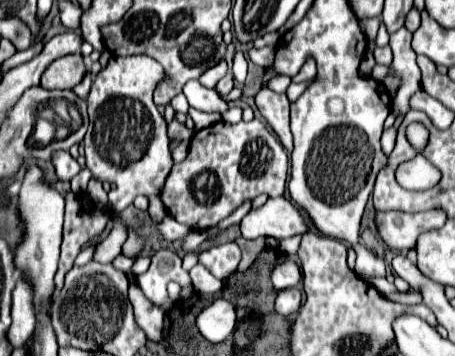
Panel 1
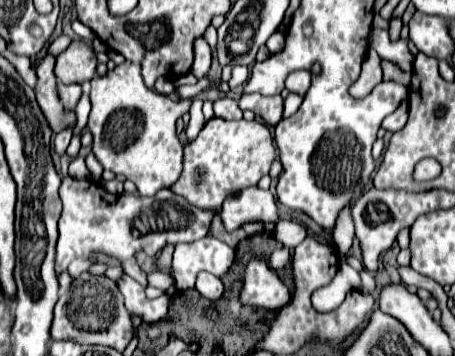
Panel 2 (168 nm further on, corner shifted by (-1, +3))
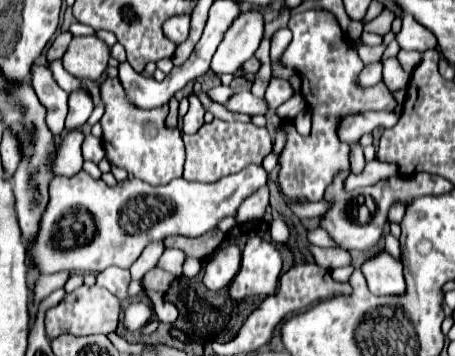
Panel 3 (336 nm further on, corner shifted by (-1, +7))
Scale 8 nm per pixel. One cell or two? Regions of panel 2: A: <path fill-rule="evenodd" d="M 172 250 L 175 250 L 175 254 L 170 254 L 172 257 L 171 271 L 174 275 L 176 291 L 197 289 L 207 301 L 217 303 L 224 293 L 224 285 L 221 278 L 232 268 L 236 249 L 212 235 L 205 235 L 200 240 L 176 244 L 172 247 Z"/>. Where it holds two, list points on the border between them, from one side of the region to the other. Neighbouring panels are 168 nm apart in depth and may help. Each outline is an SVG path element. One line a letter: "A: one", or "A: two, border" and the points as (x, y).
A: two, border (220, 279), (213, 273), (202, 270), (195, 278), (194, 288)

